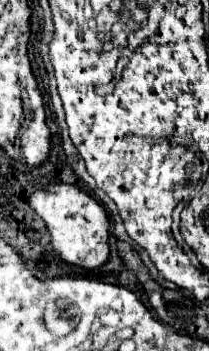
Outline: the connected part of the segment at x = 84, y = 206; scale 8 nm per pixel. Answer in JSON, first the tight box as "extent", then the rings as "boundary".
{"extent":[30,183,110,271],"boundary":[[[56,183],[48,185],[46,189],[34,191],[30,195],[30,207],[46,223],[46,229],[50,233],[50,245],[64,263],[90,271],[106,265],[110,255],[110,219],[96,199],[92,199],[76,185]]]}

